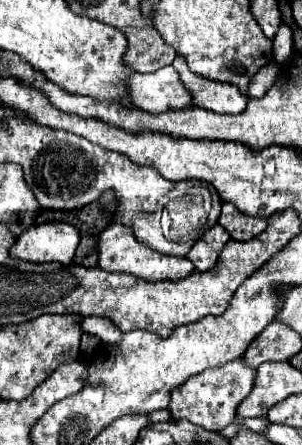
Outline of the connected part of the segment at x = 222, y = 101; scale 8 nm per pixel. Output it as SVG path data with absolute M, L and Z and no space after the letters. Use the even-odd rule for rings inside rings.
M176 56L174 68L182 76L186 88L190 88L190 92L194 92L194 104L198 104L206 110L218 112L218 114L244 112L250 96L244 96L238 88L234 88L234 84L208 80L204 76L190 72L190 68L182 56Z

